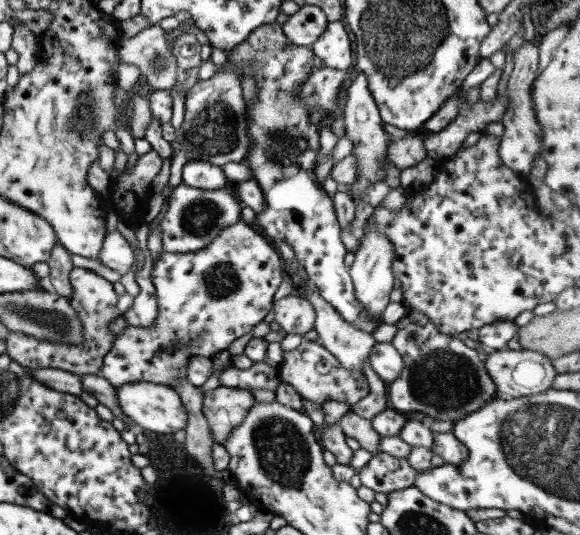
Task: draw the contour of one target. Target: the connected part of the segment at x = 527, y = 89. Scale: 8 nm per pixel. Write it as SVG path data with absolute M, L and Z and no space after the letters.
M533 39L525 40L519 45L512 54L512 62L513 68L506 83L507 107L500 121L503 134L499 138L498 157L505 168L517 175L526 176L540 147L539 127L535 123L535 111L531 101L531 84L535 80L535 73L538 73L538 49Z

